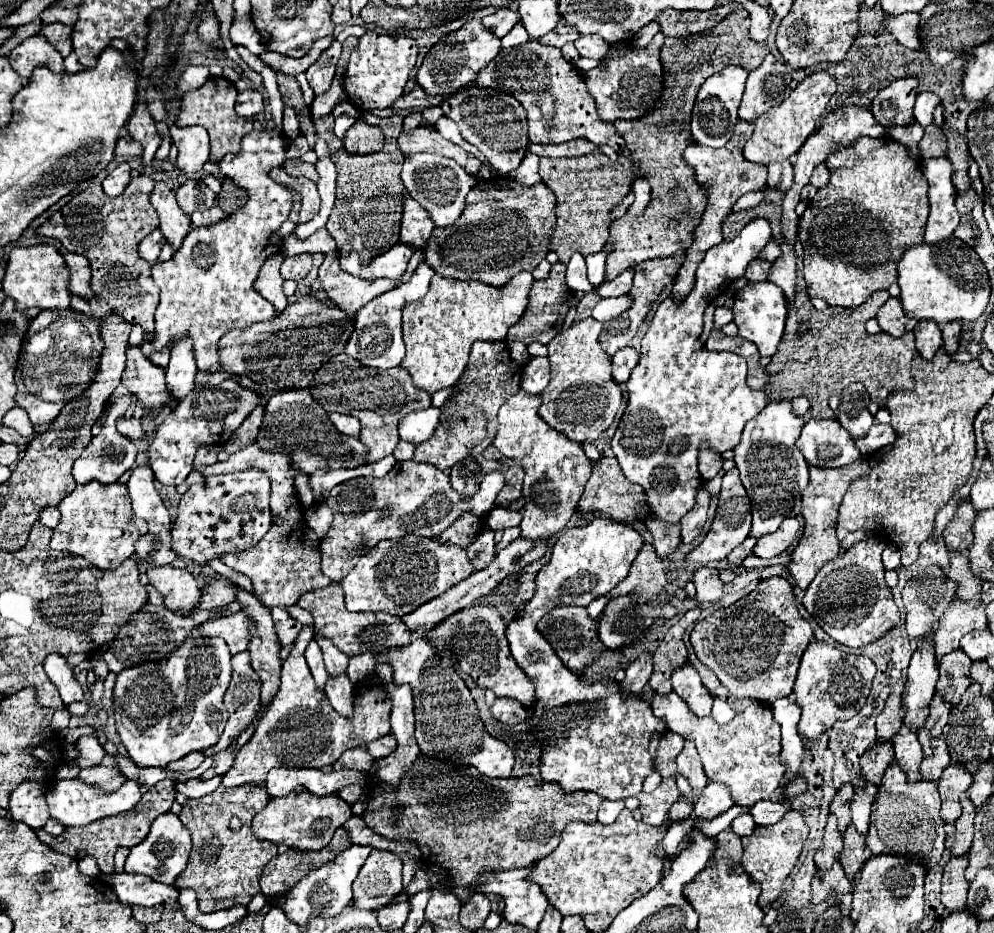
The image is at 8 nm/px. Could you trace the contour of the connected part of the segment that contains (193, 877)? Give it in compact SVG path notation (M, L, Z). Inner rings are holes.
M250 784L250 786L236 786L236 788L220 786L212 794L202 796L198 800L188 800L188 804L182 806L182 812L178 814L178 818L190 830L192 852L190 852L186 870L176 878L174 886L176 888L192 888L198 894L200 912L216 912L216 910L230 908L230 906L246 906L252 900L252 896L260 892L260 886L258 886L260 874L262 874L266 862L272 860L278 854L278 848L272 842L256 840L250 834L250 818L254 814L258 814L258 810L262 810L268 800L270 800L270 796L266 792L266 784L264 786ZM234 816L242 820L242 828L240 830L232 830L230 828L230 820Z

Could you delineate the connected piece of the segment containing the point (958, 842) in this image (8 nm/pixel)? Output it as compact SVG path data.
M962 794L960 804L962 804L962 816L954 824L956 826L956 838L952 844L952 856L964 856L964 854L968 854L968 850L972 846L972 832L974 832L972 824L974 824L976 810L974 810L968 794Z

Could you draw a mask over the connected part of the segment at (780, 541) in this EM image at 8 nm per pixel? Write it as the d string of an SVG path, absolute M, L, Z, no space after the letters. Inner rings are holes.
M786 518L776 532L772 532L768 536L762 536L758 540L758 544L754 546L754 554L758 558L774 558L774 556L780 556L794 542L794 538L798 534L798 528L800 528L800 524L798 524L796 518Z

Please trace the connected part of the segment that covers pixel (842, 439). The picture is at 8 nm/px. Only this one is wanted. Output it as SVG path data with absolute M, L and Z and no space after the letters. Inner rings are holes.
M808 420L796 446L808 464L820 468L840 468L860 458L854 440L836 420Z

